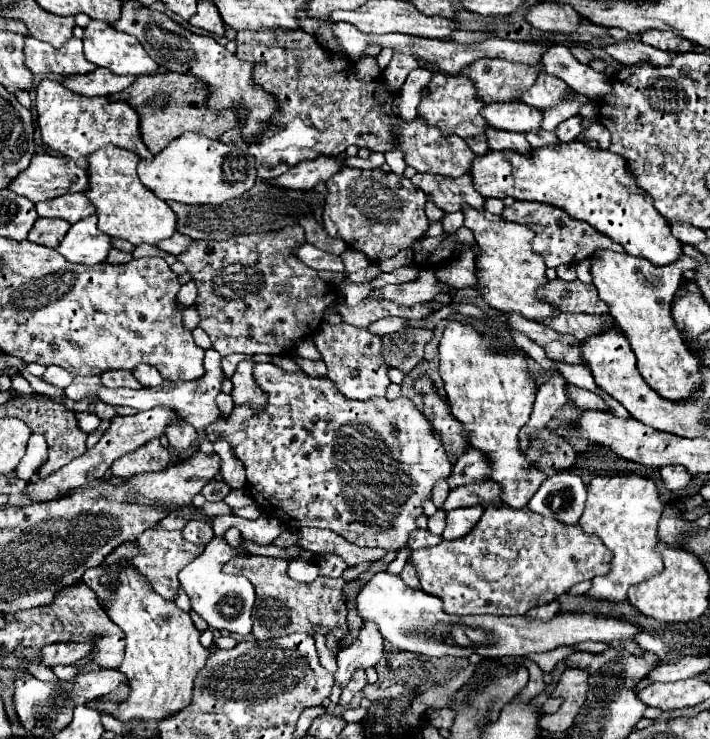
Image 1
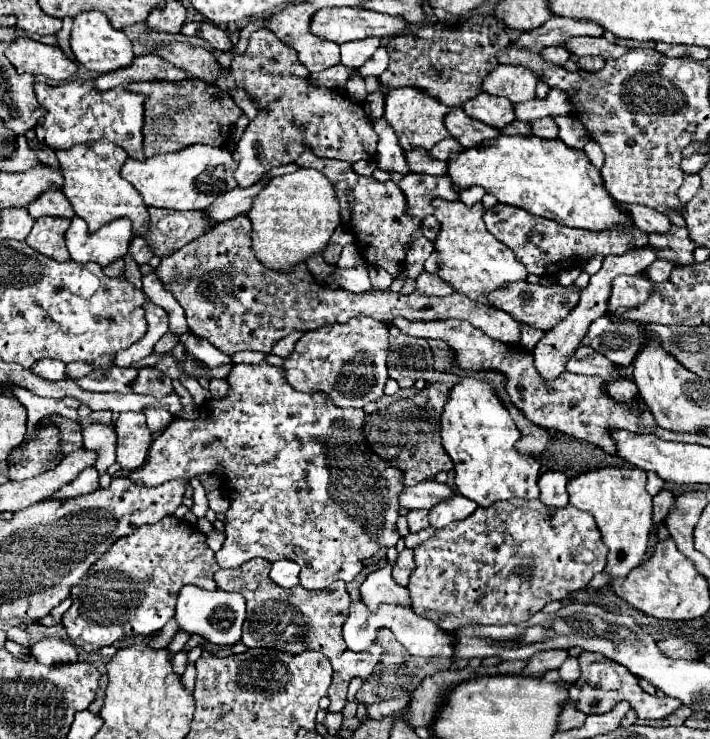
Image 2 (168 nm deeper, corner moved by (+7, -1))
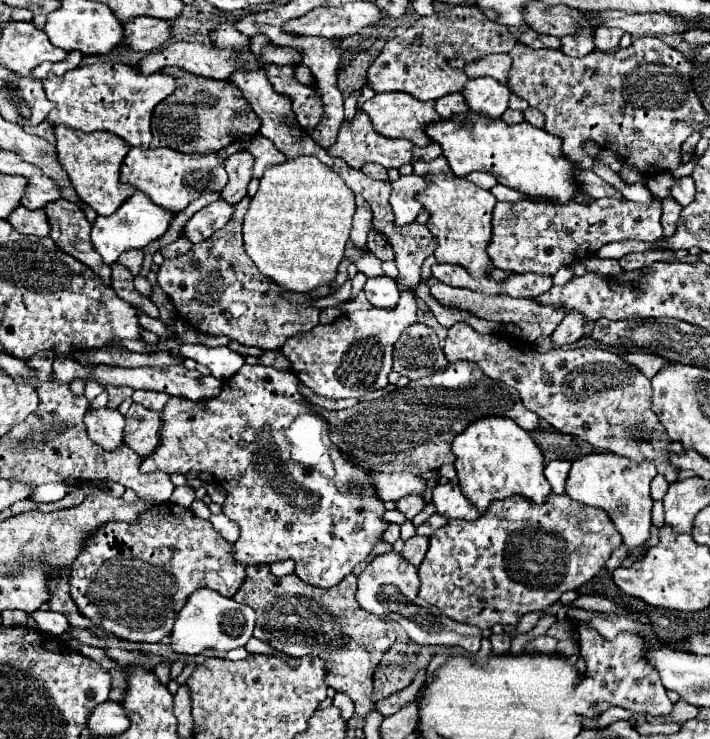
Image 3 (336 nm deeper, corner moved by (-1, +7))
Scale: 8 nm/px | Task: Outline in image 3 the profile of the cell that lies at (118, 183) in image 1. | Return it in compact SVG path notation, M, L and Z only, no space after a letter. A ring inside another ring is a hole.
M63 126L55 128L57 136L57 156L67 172L77 196L89 204L97 214L111 216L125 200L129 200L137 188L129 184L121 184L119 168L129 152L129 144L123 138L117 138L111 132L73 132Z

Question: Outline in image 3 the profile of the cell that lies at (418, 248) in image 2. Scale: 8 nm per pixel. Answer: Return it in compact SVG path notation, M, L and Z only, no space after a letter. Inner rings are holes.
M403 290L403 296L395 310L387 312L387 310L373 308L373 310L343 314L333 324L327 324L327 326L319 324L305 334L295 334L293 338L289 338L289 342L285 342L281 352L289 358L293 374L303 384L307 384L315 394L325 398L361 398L369 392L375 392L387 386L387 374L391 372L391 366L393 366L393 344L401 336L403 328L407 328L413 322L417 322L417 300L411 290Z

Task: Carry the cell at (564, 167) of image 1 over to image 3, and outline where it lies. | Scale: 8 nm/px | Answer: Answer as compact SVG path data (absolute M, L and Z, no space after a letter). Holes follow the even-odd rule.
M469 112L467 116L457 116L457 118L449 118L449 120L441 120L433 126L427 128L427 134L431 140L435 140L437 144L441 144L443 148L443 156L447 158L451 170L455 176L467 176L469 172L489 172L497 178L499 184L509 186L513 190L519 190L521 194L529 196L531 200L547 200L553 204L567 204L573 202L575 196L585 194L579 186L579 182L575 180L575 166L569 162L569 158L565 158L563 150L561 150L561 138L547 134L547 130L535 128L529 122L521 122L521 124L505 124L503 120L493 120L475 112Z

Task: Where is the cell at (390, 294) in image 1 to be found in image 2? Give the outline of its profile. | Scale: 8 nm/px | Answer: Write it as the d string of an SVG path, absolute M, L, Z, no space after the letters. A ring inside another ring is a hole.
M423 272L419 278L417 278L417 292L425 292L429 296L449 296L453 294L453 286L443 282L441 278L437 278L437 274L429 274L429 272Z

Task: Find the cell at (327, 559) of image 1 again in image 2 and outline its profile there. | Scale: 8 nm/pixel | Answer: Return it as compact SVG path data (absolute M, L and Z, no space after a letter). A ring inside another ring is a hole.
M259 362L259 364L235 364L231 374L227 376L229 382L229 392L223 398L217 400L209 400L201 406L201 414L195 420L173 420L169 424L169 428L165 428L153 442L153 446L149 448L149 458L147 462L139 468L133 470L129 474L129 480L137 486L159 486L165 484L169 480L191 480L193 476L199 476L203 472L211 474L217 472L219 468L223 470L223 482L221 482L221 490L223 494L229 498L229 510L225 512L225 534L227 540L223 544L223 548L215 554L217 564L221 568L239 568L241 564L253 560L253 558L265 558L267 562L277 562L277 560L293 560L301 566L299 572L299 584L307 590L325 590L327 586L331 586L335 580L343 580L343 582L351 582L359 572L363 569L363 560L371 558L379 548L391 548L397 544L399 534L395 530L395 520L397 520L397 510L401 506L397 506L397 494L403 488L401 482L401 472L393 466L389 466L387 462L383 462L381 458L377 458L377 454L373 454L363 438L363 430L361 426L365 424L365 412L357 410L357 408L337 408L329 402L325 402L325 398L321 398L321 394L305 394L305 392L297 392L289 386L289 382L285 382L285 376L281 374L281 366L271 366L267 362Z

